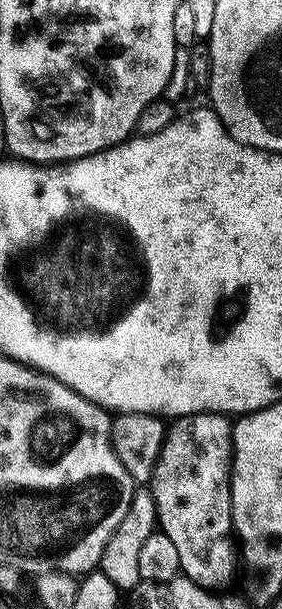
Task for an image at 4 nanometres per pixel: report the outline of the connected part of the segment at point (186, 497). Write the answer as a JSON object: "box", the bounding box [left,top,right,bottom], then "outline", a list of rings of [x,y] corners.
{"box":[148,412,236,590],"outline":[[[201,412],[191,416],[177,417],[167,429],[161,458],[154,467],[154,473],[148,485],[150,493],[154,495],[158,511],[157,527],[164,534],[168,534],[168,538],[172,538],[172,543],[176,545],[176,550],[180,554],[181,575],[196,582],[201,588],[211,590],[218,590],[221,584],[228,583],[234,576],[234,564],[236,568],[236,548],[230,537],[232,525],[228,485],[231,455],[232,424],[225,415]]]}

